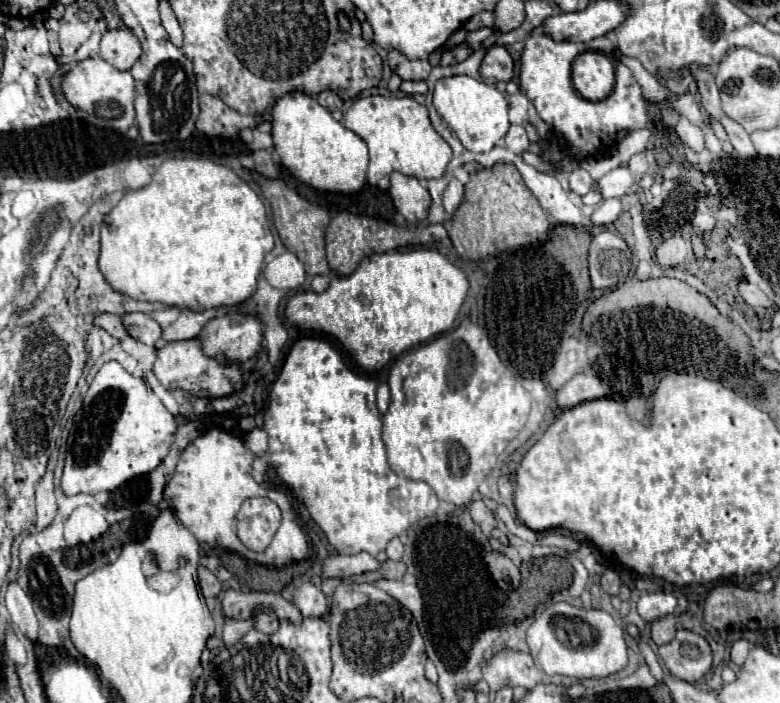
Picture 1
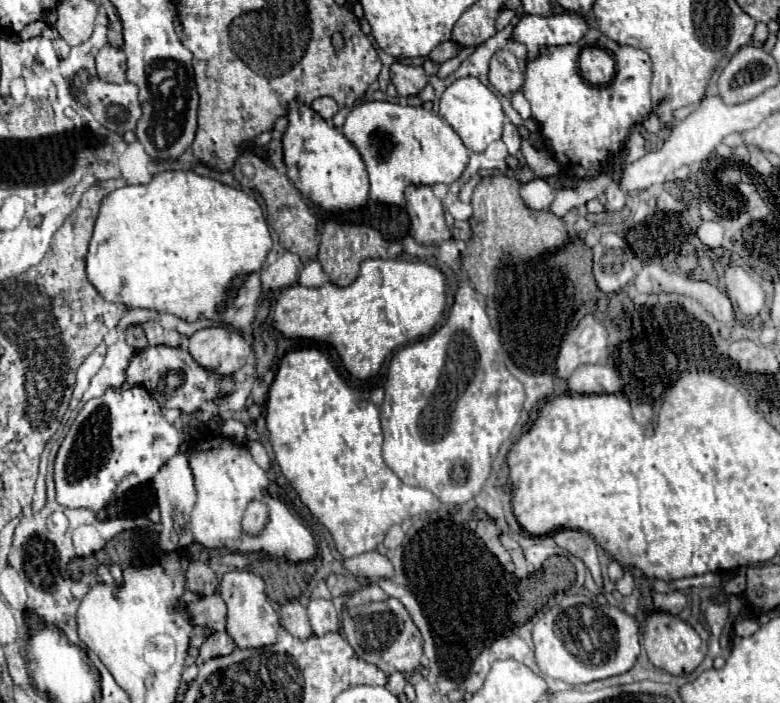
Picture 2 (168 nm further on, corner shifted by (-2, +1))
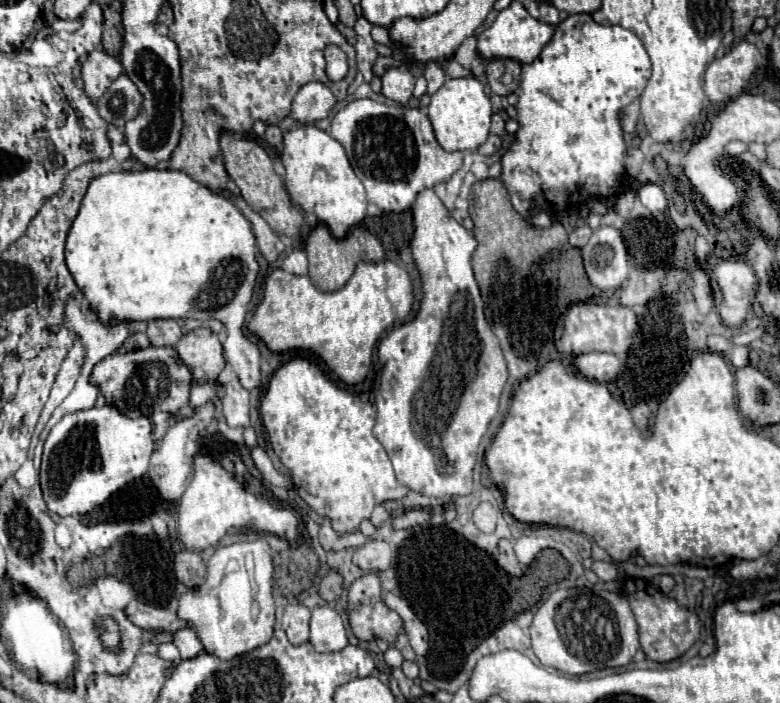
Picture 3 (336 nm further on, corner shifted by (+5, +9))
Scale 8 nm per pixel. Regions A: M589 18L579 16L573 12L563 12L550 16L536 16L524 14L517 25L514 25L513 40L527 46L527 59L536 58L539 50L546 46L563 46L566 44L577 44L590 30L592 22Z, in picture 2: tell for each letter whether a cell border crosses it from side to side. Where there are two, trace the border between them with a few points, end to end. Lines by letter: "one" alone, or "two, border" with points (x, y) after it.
A: one

